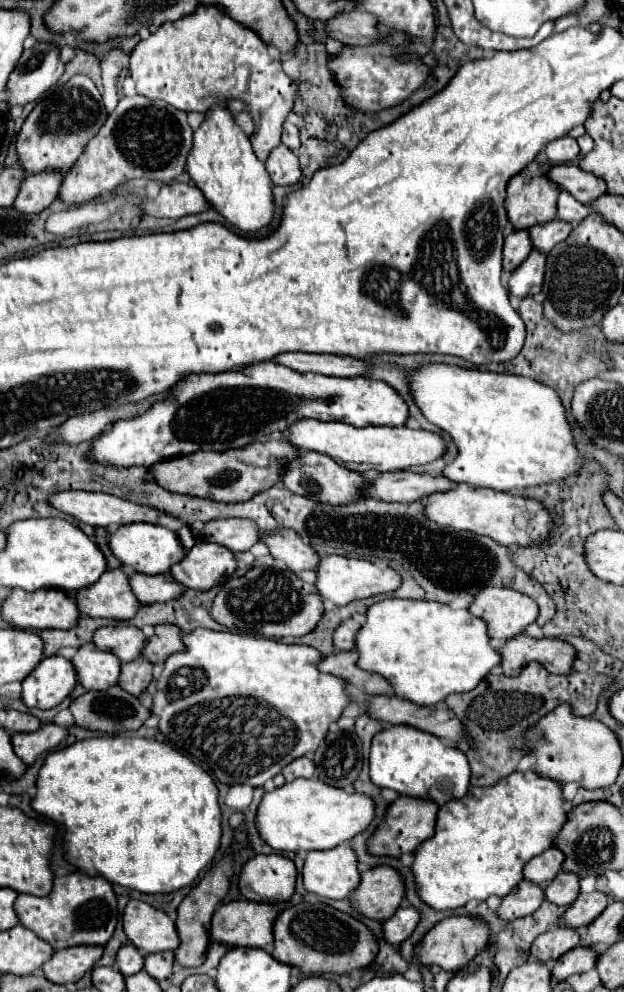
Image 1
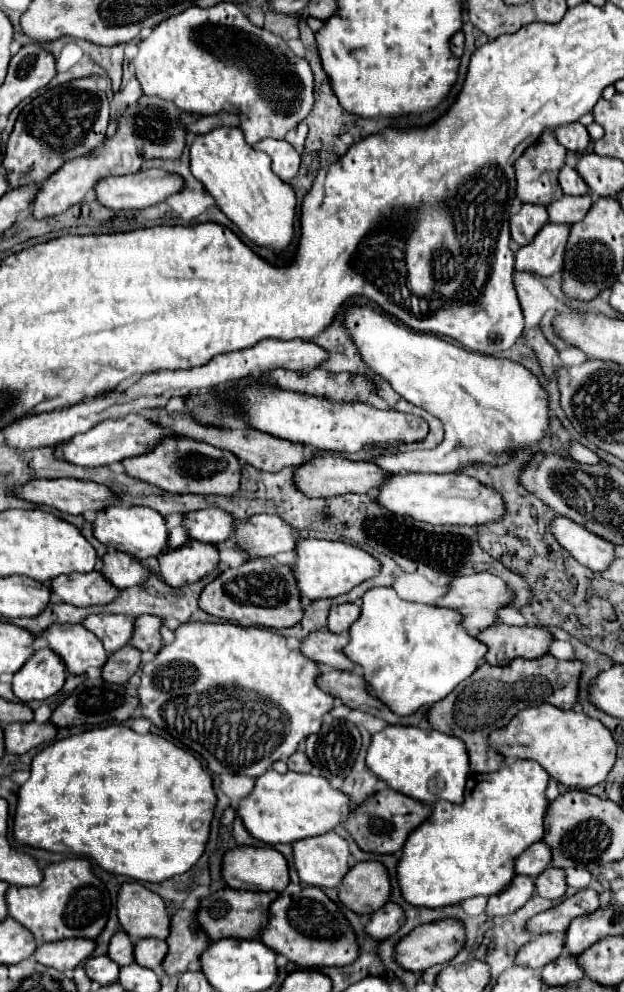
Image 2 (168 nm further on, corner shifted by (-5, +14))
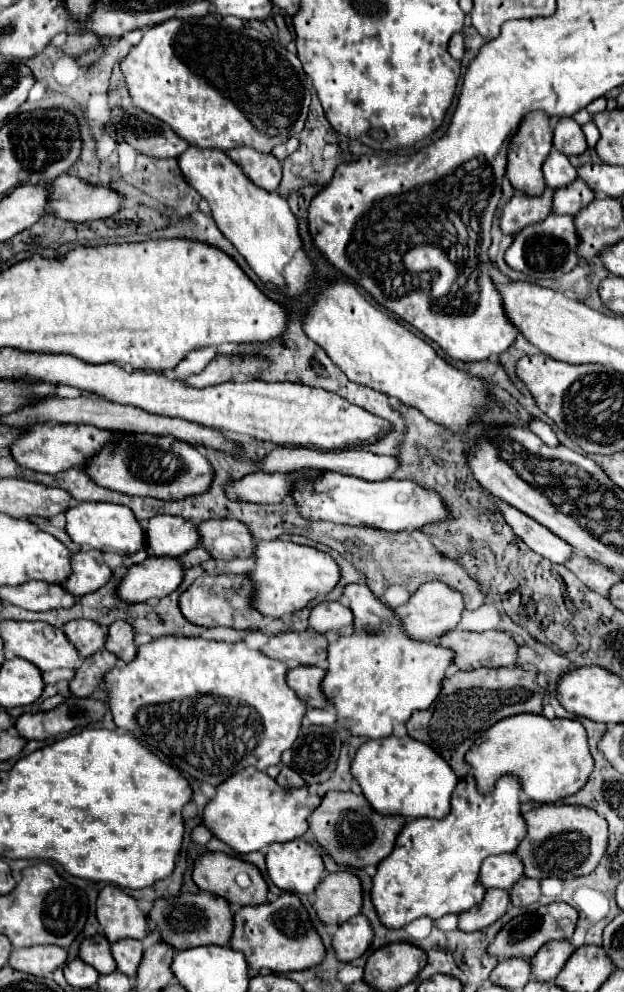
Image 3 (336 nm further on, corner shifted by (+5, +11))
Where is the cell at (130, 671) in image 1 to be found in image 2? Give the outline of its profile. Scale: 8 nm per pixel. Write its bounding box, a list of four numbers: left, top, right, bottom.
[102,645,140,685]

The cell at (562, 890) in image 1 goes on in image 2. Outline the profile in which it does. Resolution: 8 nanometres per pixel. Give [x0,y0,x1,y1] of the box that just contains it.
[534,867,566,899]

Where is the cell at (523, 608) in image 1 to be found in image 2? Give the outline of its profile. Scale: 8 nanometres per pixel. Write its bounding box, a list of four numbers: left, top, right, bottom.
[434,573,512,635]

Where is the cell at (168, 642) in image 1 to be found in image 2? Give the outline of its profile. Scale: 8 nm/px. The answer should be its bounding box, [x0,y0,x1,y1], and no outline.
[128,615,162,653]

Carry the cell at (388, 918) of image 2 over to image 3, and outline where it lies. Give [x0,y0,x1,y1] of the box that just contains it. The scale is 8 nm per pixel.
[332,914,374,962]

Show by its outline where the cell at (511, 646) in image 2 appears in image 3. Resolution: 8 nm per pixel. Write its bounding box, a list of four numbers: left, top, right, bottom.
[438,630,520,670]

